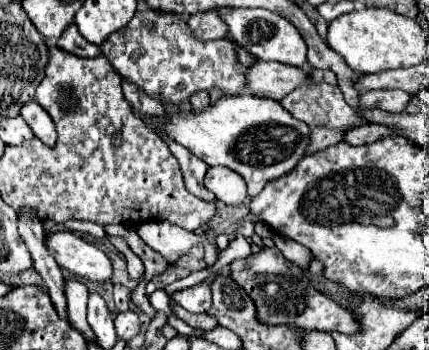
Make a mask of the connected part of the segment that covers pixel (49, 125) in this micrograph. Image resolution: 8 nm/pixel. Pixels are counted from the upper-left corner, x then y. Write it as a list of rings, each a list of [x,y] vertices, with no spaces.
[[[29,101],[23,105],[21,109],[21,117],[27,121],[27,125],[31,127],[33,135],[47,147],[55,147],[55,141],[57,141],[57,133],[55,133],[55,125],[51,121],[51,117],[47,115],[47,111],[35,103],[35,101]]]

